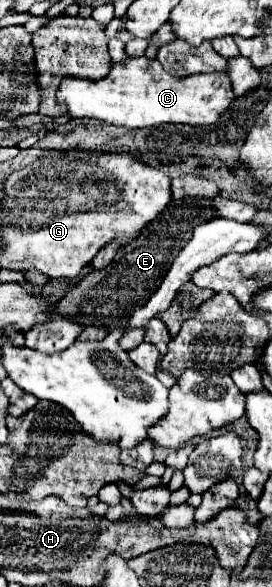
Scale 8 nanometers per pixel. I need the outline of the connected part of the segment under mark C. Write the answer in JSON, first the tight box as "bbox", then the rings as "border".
{"bbox":[57,57,233,129],"border":[[[127,57],[121,63],[113,63],[107,77],[99,81],[63,77],[57,89],[57,101],[67,105],[67,113],[75,119],[95,117],[105,123],[123,125],[129,129],[151,127],[163,123],[189,123],[211,125],[233,101],[231,81],[225,73],[201,73],[189,77],[173,77],[157,59]]]}

